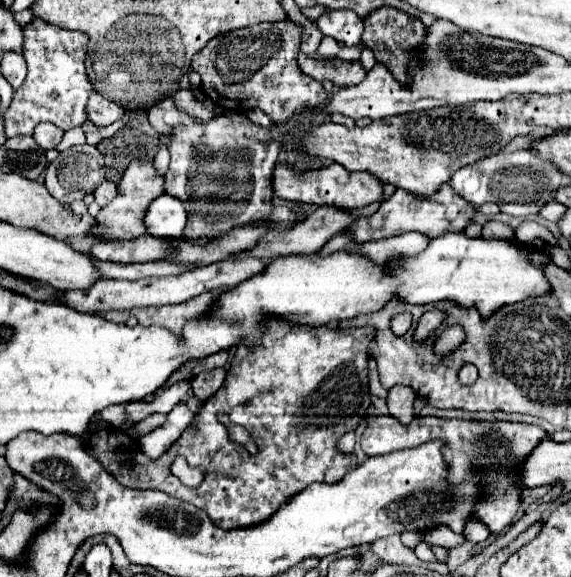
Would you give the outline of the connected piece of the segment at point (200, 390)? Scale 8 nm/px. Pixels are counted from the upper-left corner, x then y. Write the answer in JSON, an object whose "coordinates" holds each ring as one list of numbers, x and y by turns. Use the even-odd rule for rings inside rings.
{"coordinates":[[224,369,202,371,202,373,198,373,196,377,192,377,190,385,192,385,194,397,196,397,200,403,206,403,206,401,222,387,224,377,226,377,226,371,224,371]]}

